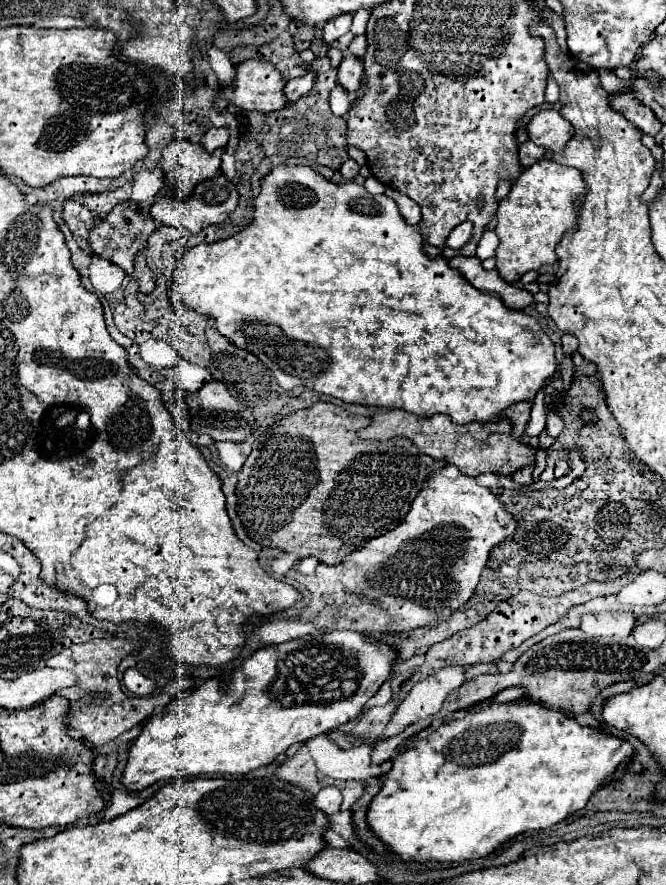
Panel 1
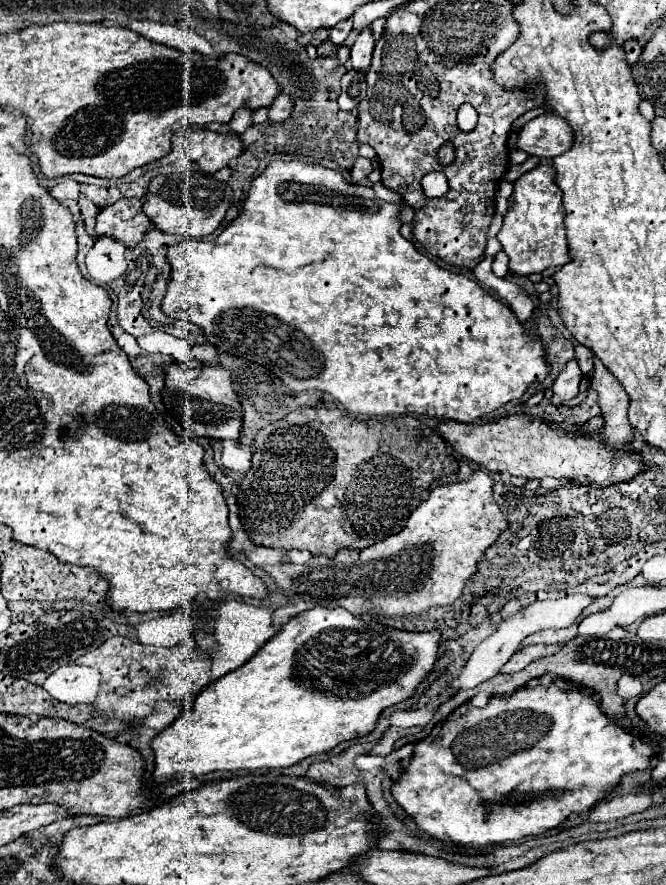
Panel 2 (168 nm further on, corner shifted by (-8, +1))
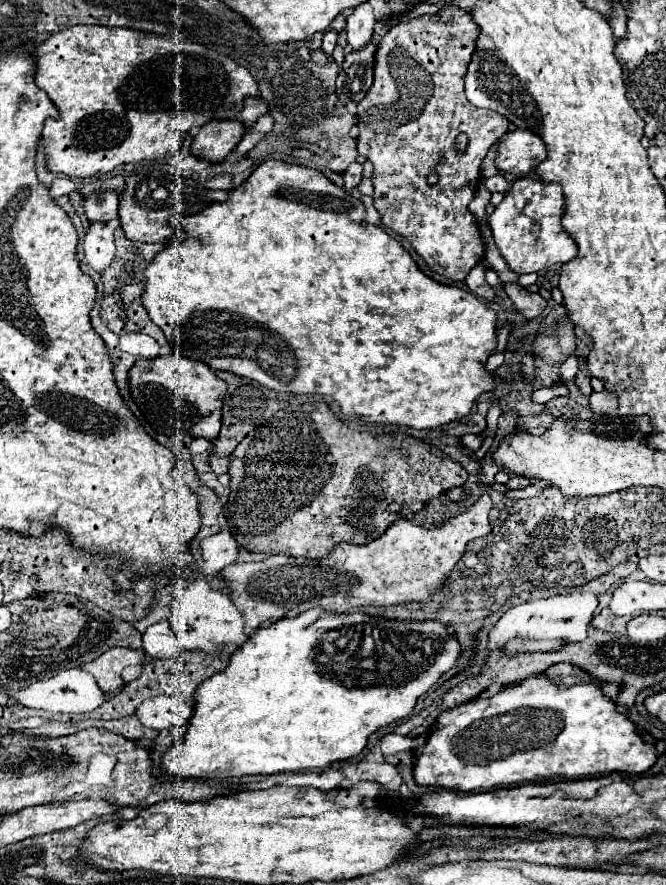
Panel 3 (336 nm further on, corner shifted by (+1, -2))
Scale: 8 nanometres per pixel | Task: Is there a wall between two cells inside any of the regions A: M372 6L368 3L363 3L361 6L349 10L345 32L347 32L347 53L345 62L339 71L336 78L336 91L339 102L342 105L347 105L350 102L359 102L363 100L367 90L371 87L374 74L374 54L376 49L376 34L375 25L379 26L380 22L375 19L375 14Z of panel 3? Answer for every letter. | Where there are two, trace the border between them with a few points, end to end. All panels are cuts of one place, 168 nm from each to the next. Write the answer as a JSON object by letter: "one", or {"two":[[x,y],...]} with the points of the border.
{"A":{"two":[[375,38],[358,50],[348,51]]}}

